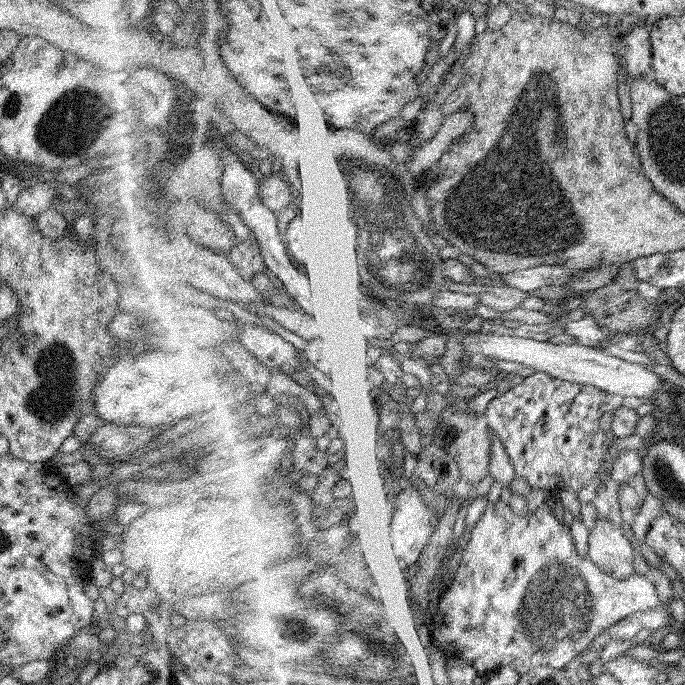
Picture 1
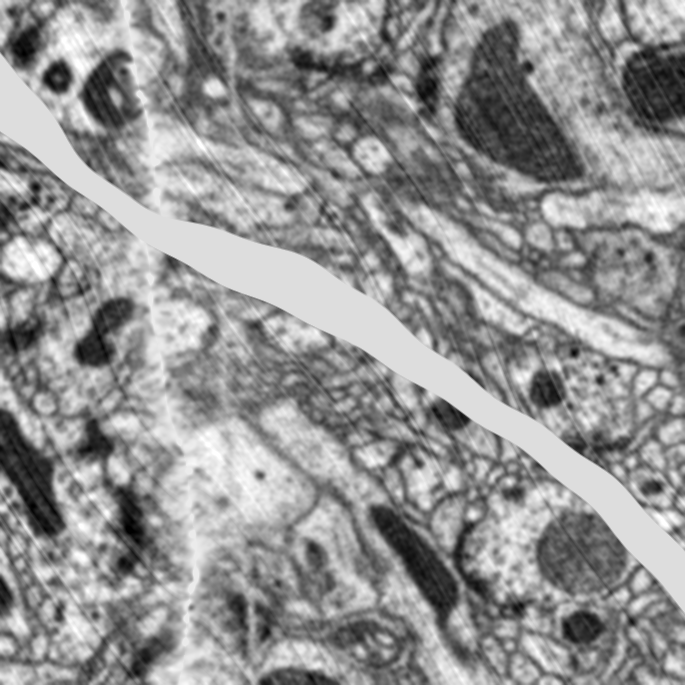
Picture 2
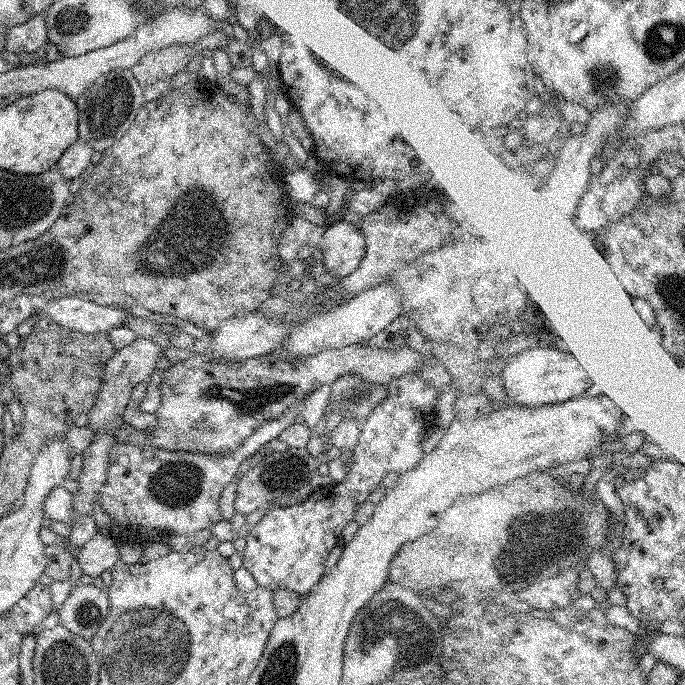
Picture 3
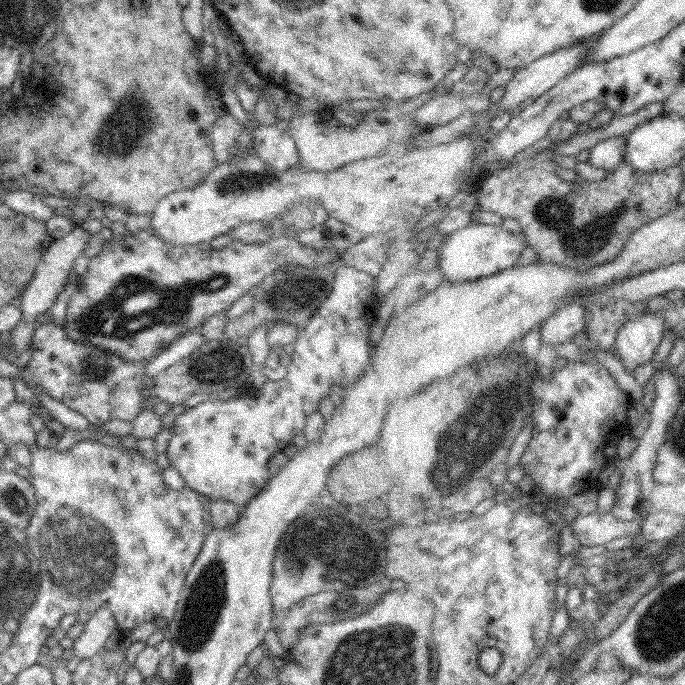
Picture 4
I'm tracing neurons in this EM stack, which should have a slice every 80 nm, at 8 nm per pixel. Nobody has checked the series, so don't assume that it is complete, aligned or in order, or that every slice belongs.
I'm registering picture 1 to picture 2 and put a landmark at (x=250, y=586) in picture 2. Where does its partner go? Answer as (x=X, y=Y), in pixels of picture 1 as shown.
(x=166, y=647)

